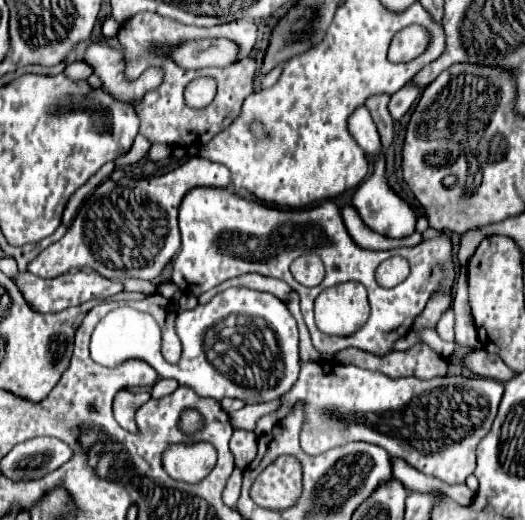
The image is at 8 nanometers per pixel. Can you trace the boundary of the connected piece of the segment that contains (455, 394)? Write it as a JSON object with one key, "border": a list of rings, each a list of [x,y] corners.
{"border":[[[303,362],[297,384],[293,384],[293,388],[283,396],[285,404],[281,404],[277,412],[263,416],[257,422],[255,434],[261,436],[263,432],[269,432],[300,401],[305,404],[309,416],[301,432],[301,448],[307,454],[323,454],[345,442],[363,440],[385,448],[391,456],[403,458],[419,472],[427,476],[435,476],[445,484],[465,484],[467,476],[473,474],[475,470],[475,448],[483,440],[483,436],[491,430],[501,396],[503,396],[503,384],[491,378],[467,378],[467,376],[437,376],[431,380],[389,378],[381,372],[371,372],[357,366],[343,366],[337,362],[335,364]]]}

